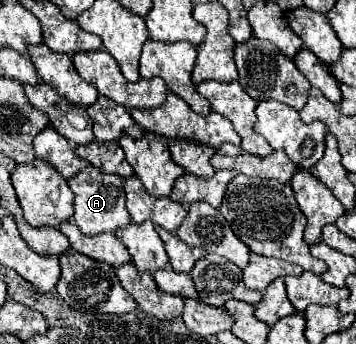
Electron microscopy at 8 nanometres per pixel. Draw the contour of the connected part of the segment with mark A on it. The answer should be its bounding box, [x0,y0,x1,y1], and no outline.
[67,166,131,236]

